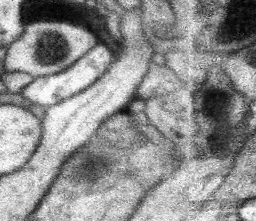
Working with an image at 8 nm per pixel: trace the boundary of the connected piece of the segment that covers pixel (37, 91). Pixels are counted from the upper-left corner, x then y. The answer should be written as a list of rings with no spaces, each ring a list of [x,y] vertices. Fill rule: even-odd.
[[[99,41],[79,60],[76,60],[74,64],[68,66],[66,70],[50,76],[33,78],[30,84],[26,84],[26,87],[22,88],[22,91],[19,93],[20,98],[26,99],[29,104],[36,107],[37,111],[57,104],[58,102],[81,92],[84,88],[91,86],[96,79],[106,72],[106,68],[108,67],[108,64],[112,62],[112,59],[114,59],[112,52]]]

